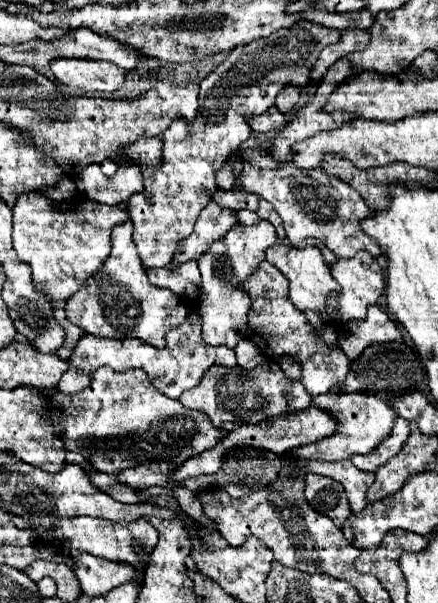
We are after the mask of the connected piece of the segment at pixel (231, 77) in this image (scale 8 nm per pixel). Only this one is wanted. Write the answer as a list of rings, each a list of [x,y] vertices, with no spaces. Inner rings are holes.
[[[299,20],[291,28],[281,28],[269,38],[233,48],[227,58],[199,84],[199,110],[195,120],[179,118],[163,132],[163,164],[159,170],[143,170],[145,194],[129,198],[133,220],[133,242],[145,268],[159,268],[173,260],[177,242],[193,232],[199,212],[217,192],[213,172],[251,136],[249,118],[275,104],[275,96],[287,82],[307,86],[319,52],[341,38],[339,30]]]

